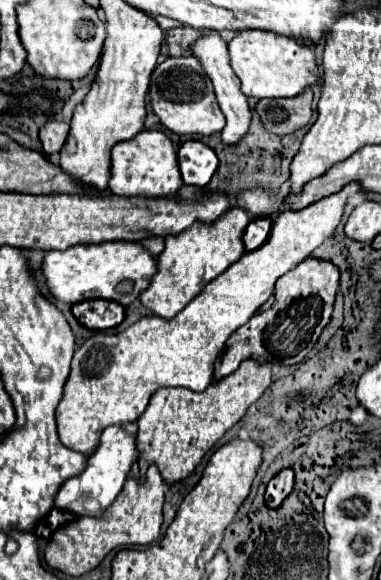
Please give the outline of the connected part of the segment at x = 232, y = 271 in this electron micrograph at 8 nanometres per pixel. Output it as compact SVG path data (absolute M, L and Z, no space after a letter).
M356 182L338 194L300 212L280 212L274 218L270 238L256 250L246 252L224 274L212 280L182 312L164 320L160 316L140 318L120 334L94 334L76 352L62 400L56 408L58 438L70 450L90 456L104 428L136 422L158 388L178 386L202 392L214 374L214 360L222 354L228 336L240 328L268 300L280 276L306 260L340 224L346 198L356 194Z

